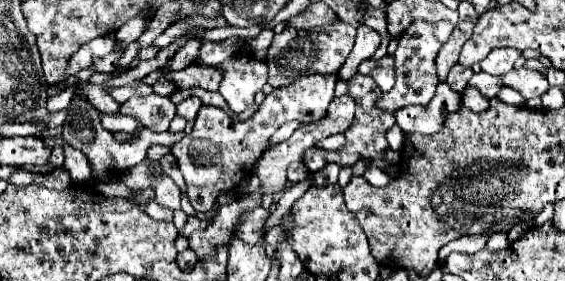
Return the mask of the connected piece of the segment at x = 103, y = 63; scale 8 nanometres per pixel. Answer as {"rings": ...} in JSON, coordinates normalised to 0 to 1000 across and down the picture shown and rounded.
{"rings":[[[198,178],[195,192],[188,192],[181,206],[166,206],[163,242],[170,256],[202,256],[209,242],[209,192]]]}

